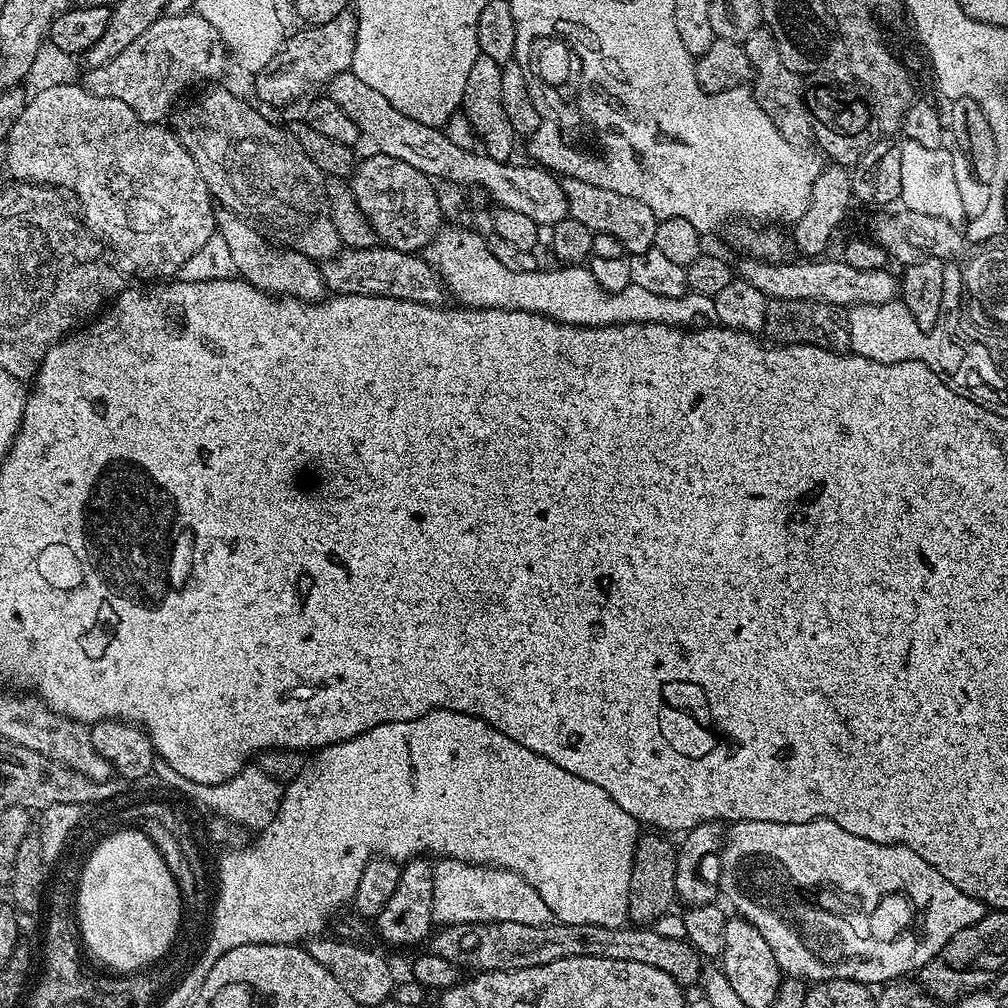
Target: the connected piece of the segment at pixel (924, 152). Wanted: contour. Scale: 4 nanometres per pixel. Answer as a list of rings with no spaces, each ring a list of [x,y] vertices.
[[[905,139],[900,144],[902,154],[902,182],[900,183],[900,200],[903,207],[910,212],[926,214],[930,211],[928,204],[936,204],[931,209],[934,218],[942,218],[957,226],[965,223],[964,196],[960,193],[960,184],[956,181],[956,164],[947,152],[947,147],[927,148],[918,142]]]

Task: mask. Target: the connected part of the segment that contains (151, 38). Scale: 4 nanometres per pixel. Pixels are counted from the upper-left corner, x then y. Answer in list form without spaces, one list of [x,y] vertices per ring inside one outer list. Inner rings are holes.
[[[195,12],[174,16],[163,14],[110,63],[89,67],[80,84],[95,97],[117,98],[146,122],[159,124],[166,120],[169,111],[169,114],[173,111],[172,106],[176,98],[193,78],[212,80],[208,82],[219,81],[216,79],[223,74],[227,64],[230,64],[230,57],[225,49],[224,39],[220,37],[218,30],[214,30],[214,26],[210,26],[210,22],[206,22]]]

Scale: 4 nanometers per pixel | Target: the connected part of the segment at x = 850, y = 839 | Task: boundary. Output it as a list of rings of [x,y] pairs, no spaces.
[[[737,820],[727,829],[724,841],[724,851],[720,857],[720,868],[732,868],[736,864],[736,856],[744,856],[744,852],[772,852],[772,856],[780,856],[788,868],[792,868],[792,876],[796,880],[818,880],[818,866],[830,866],[830,872],[836,874],[852,892],[864,892],[864,896],[880,896],[880,892],[888,892],[888,888],[904,888],[912,900],[916,900],[916,916],[920,916],[920,928],[924,928],[924,920],[928,918],[928,930],[934,936],[934,942],[938,940],[938,947],[950,942],[958,930],[978,922],[986,911],[985,905],[979,900],[970,898],[970,894],[962,894],[954,882],[946,882],[942,874],[934,866],[926,862],[926,858],[918,858],[914,850],[910,850],[904,844],[880,844],[876,840],[858,838],[858,834],[850,834],[842,830],[832,820],[811,820],[801,824],[783,824],[782,822],[754,822],[753,820]]]

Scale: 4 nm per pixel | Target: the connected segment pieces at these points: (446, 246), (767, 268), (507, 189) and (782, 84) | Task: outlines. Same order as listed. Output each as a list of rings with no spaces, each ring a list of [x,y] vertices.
[[[444,226],[422,252],[423,259],[429,268],[436,273],[445,289],[457,296],[461,305],[470,308],[505,308],[506,310],[526,310],[534,314],[542,314],[551,320],[563,324],[578,326],[610,326],[608,320],[623,320],[625,324],[640,324],[640,316],[656,316],[660,308],[632,308],[632,296],[624,296],[621,292],[613,292],[607,296],[604,289],[596,280],[572,280],[572,272],[561,272],[556,266],[556,276],[512,276],[508,270],[494,258],[487,249],[483,235],[476,235],[472,230],[463,227]]]
[[[744,256],[734,264],[734,272],[739,279],[760,290],[768,300],[817,300],[834,304],[841,310],[848,310],[855,304],[882,304],[895,301],[898,296],[898,280],[888,273],[887,267],[878,270],[854,270],[842,258],[804,258],[801,264],[785,262],[768,264],[753,256]]]
[[[351,70],[328,81],[326,94],[350,114],[351,121],[358,126],[361,135],[375,145],[377,153],[404,160],[434,180],[450,180],[468,188],[478,186],[488,192],[499,207],[525,214],[539,227],[551,228],[569,217],[563,183],[547,169],[536,164],[514,166],[512,162],[499,163],[483,152],[476,154],[473,149],[456,145],[443,129],[426,126],[402,114],[402,110],[394,110],[383,94],[378,94],[374,86],[366,86],[366,82]]]
[[[763,26],[756,28],[743,42],[746,58],[750,58],[754,73],[754,95],[758,106],[774,122],[778,134],[786,138],[786,142],[797,146],[808,146],[813,143],[812,112],[804,105],[804,88],[800,85],[801,77],[791,72],[782,62],[778,54],[778,46],[774,42],[774,34]]]

